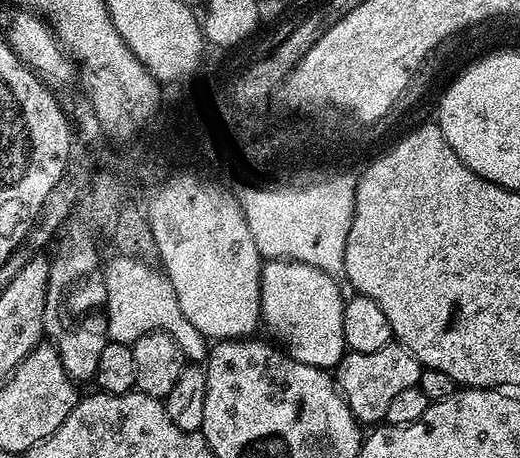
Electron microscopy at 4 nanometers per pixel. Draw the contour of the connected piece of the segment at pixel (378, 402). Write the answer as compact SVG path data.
M390 342L383 350L374 352L346 351L335 369L335 379L341 395L349 403L353 416L365 426L382 423L391 407L391 401L402 391L416 388L421 383L422 364L400 342Z

